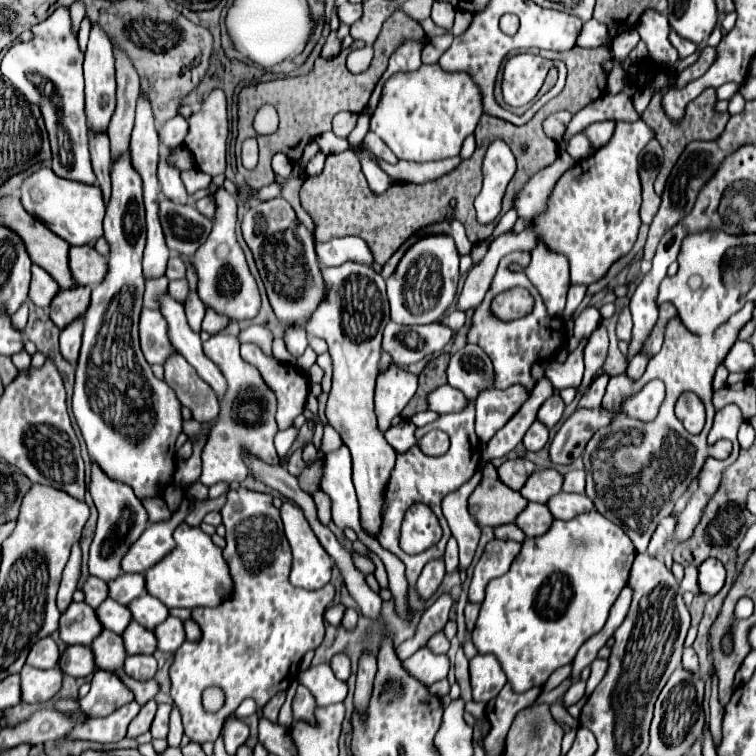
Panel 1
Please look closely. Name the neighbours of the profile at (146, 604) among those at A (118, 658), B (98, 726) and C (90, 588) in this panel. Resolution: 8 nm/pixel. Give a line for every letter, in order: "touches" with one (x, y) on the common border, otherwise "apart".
A: apart
B: apart
C: apart

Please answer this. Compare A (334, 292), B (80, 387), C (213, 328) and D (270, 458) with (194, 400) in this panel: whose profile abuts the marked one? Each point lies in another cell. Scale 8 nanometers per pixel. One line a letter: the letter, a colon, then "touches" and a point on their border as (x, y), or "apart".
A: apart
B: touches (173, 391)
C: apart
D: touches (216, 413)

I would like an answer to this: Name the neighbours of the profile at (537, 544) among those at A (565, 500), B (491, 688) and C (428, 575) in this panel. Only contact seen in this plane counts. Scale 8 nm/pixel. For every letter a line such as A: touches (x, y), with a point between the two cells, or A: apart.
A: touches (575, 516)
B: touches (499, 663)
C: apart

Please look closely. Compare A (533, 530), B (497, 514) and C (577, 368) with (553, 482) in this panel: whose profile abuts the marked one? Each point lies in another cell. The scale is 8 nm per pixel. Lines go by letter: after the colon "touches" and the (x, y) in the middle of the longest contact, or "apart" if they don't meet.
A: touches (537, 502)
B: touches (523, 496)
C: apart

